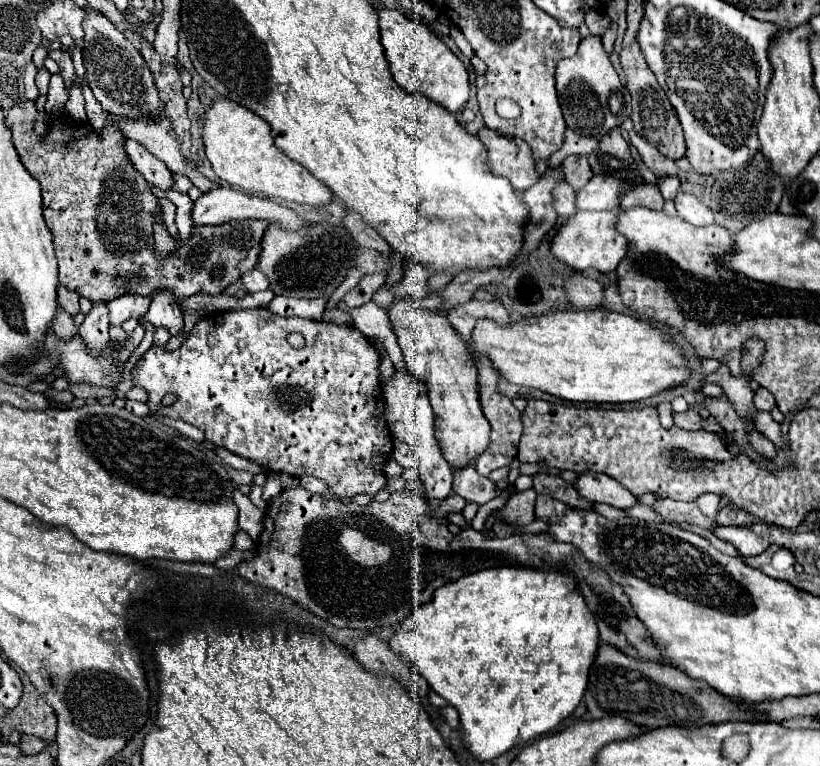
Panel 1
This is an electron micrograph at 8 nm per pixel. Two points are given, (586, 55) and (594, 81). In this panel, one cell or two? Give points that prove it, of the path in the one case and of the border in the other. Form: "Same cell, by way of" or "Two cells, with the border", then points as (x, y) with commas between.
Same cell, by way of (592, 73)

